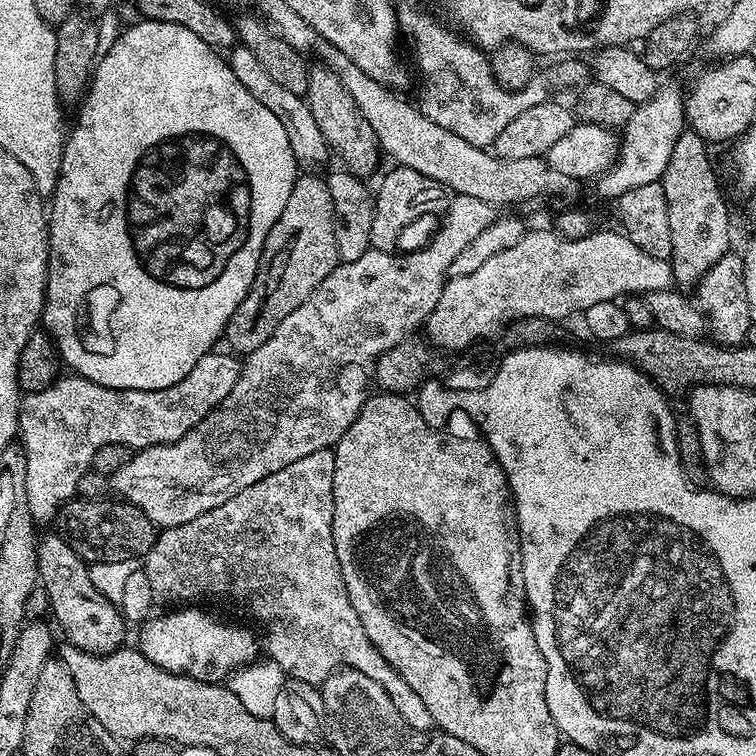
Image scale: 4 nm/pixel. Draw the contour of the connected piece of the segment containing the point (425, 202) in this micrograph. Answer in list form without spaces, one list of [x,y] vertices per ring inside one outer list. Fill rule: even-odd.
[[[392,166],[384,176],[384,181],[374,192],[376,205],[374,206],[374,222],[370,226],[370,242],[377,252],[392,252],[399,242],[404,228],[411,226],[415,220],[423,216],[443,213],[448,207],[449,193],[443,184],[434,178],[426,178],[426,174],[418,174],[418,170]]]

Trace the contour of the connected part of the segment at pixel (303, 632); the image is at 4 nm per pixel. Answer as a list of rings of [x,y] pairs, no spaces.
[[[323,448],[322,450],[314,450],[314,454],[306,454],[306,458],[298,458],[298,462],[290,462],[290,466],[254,482],[254,486],[246,486],[246,490],[242,490],[238,494],[234,494],[234,498],[222,502],[222,506],[214,506],[214,510],[210,510],[206,514],[198,514],[198,518],[194,518],[182,526],[163,529],[157,535],[154,546],[148,551],[148,555],[143,557],[143,570],[146,578],[150,578],[150,586],[154,590],[157,601],[164,603],[165,600],[168,606],[196,606],[204,602],[200,600],[216,600],[219,596],[229,596],[230,599],[245,604],[249,614],[260,623],[260,628],[264,631],[262,648],[263,651],[264,648],[268,651],[267,659],[280,667],[284,671],[285,677],[319,686],[323,684],[324,679],[331,672],[338,672],[341,668],[353,668],[366,674],[366,678],[374,678],[374,682],[378,682],[378,686],[382,686],[382,690],[386,690],[386,694],[390,694],[390,702],[394,702],[398,714],[402,714],[402,718],[413,733],[424,731],[427,733],[433,727],[433,723],[430,710],[426,710],[426,702],[422,702],[422,698],[418,698],[418,694],[414,694],[414,690],[410,690],[410,686],[406,686],[406,680],[402,678],[402,674],[398,674],[398,670],[394,670],[394,666],[390,666],[390,662],[386,662],[386,658],[382,658],[382,654],[372,645],[354,606],[350,602],[350,598],[346,594],[346,582],[342,578],[342,570],[338,566],[338,554],[334,550],[333,518],[334,451],[332,448]]]

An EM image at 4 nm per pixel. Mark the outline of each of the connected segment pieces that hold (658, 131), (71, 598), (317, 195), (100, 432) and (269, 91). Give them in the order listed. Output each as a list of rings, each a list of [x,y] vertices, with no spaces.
[[[660,86],[646,103],[636,105],[630,122],[624,124],[619,137],[616,161],[595,177],[594,185],[598,195],[615,202],[622,194],[638,186],[650,186],[650,182],[663,180],[666,162],[670,162],[670,154],[674,154],[674,142],[678,142],[686,130],[684,102],[681,89],[679,92],[676,88]]]
[[[55,530],[39,537],[36,553],[36,575],[38,584],[49,595],[51,615],[56,615],[55,627],[64,631],[64,640],[95,656],[104,656],[114,652],[125,643],[124,628],[126,621],[119,607],[99,593],[90,580],[89,565],[68,545],[67,539]]]
[[[297,175],[294,190],[290,190],[290,199],[282,214],[278,214],[278,222],[274,222],[270,234],[266,234],[254,282],[246,298],[242,298],[238,310],[234,310],[226,329],[226,335],[236,354],[258,350],[258,346],[262,346],[262,342],[266,342],[266,338],[270,338],[274,330],[278,330],[282,318],[286,318],[286,314],[294,314],[294,310],[298,310],[298,306],[302,306],[302,302],[306,302],[306,298],[310,298],[310,294],[314,294],[314,290],[318,290],[321,282],[341,263],[338,246],[334,242],[334,202],[330,202],[327,179],[320,177],[319,180],[316,176],[319,175]]]
[[[207,352],[174,386],[166,390],[118,390],[98,386],[86,378],[75,374],[64,374],[53,380],[52,385],[37,392],[27,393],[20,402],[20,427],[18,443],[24,449],[26,458],[26,502],[30,506],[30,514],[37,525],[55,521],[56,513],[63,504],[77,495],[76,487],[84,475],[89,475],[94,450],[106,446],[106,442],[125,444],[127,448],[139,450],[155,444],[173,444],[178,442],[206,414],[210,414],[234,390],[234,382],[238,382],[242,364],[235,355],[215,355]]]
[[[233,47],[226,59],[234,70],[234,78],[238,78],[238,82],[242,82],[242,86],[246,86],[246,90],[250,90],[250,94],[254,94],[254,98],[266,106],[266,110],[272,111],[282,126],[286,126],[286,138],[290,138],[290,150],[294,150],[297,165],[304,170],[320,170],[316,168],[322,167],[328,156],[330,160],[330,149],[326,138],[322,138],[322,130],[318,130],[318,122],[314,122],[314,114],[310,114],[307,99],[285,90],[279,82],[274,82],[274,78],[266,74],[262,62],[258,62],[258,58],[254,58],[254,54],[246,47]]]

